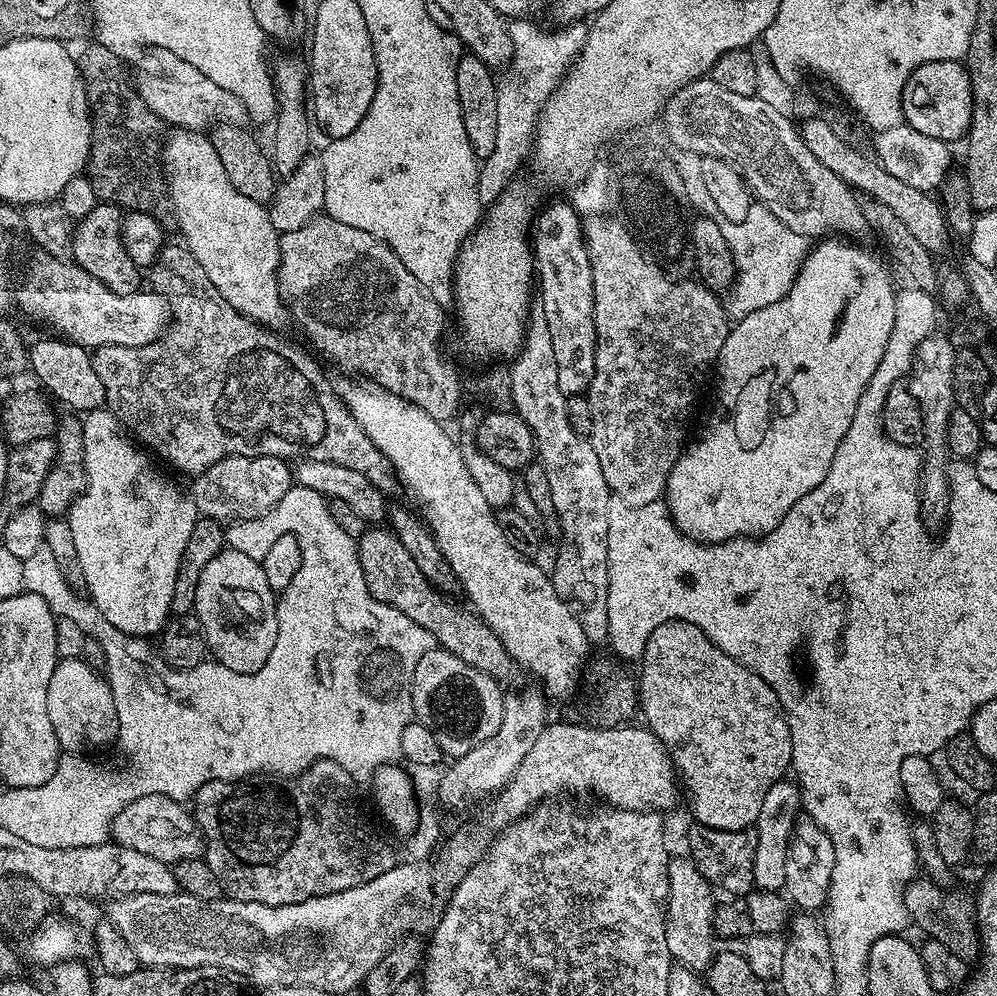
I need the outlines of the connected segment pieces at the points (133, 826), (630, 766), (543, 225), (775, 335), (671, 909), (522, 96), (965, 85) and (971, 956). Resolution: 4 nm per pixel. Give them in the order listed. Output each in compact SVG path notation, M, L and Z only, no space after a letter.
M146 794L132 800L119 812L110 825L110 836L115 843L148 854L160 862L171 865L172 847L184 848L188 839L197 835L198 829L191 811L181 801L162 794Z
M549 722L544 725L542 734L538 734L538 738L534 742L534 746L530 746L530 754L526 754L526 758L522 758L522 766L518 766L518 770L508 779L507 784L495 795L495 798L491 801L492 809L488 812L488 824L495 830L503 830L512 824L515 820L519 820L521 816L527 816L532 811L533 807L539 805L547 796L556 796L560 791L568 792L584 792L591 786L598 795L604 799L605 805L614 808L625 808L631 812L646 812L654 811L661 814L668 814L668 811L675 806L679 800L682 800L682 788L678 783L678 773L676 767L672 765L672 759L668 756L668 751L660 745L660 740L648 729L646 726L639 726L640 728L632 728L636 726L621 726L619 728L597 728L595 726L589 726L584 724L555 724L555 722Z
M568 202L552 204L539 213L534 224L534 272L538 277L538 300L546 326L550 330L550 342L554 342L554 362L558 364L558 390L564 396L587 393L594 378L594 350L596 349L596 327L594 326L594 278L584 244L584 232L579 214Z
M824 238L820 244L809 251L804 265L790 290L778 302L770 302L770 306L762 306L762 310L754 310L754 314L746 314L746 318L735 321L729 327L728 337L720 351L718 372L720 368L720 385L716 388L716 409L704 428L704 433L696 441L689 443L674 462L668 475L668 484L664 488L664 496L672 522L682 536L691 540L701 540L704 544L720 544L723 540L741 538L759 538L764 533L774 530L786 514L790 514L790 506L810 494L818 482L826 478L830 470L830 462L834 462L834 454L838 454L838 446L842 438L846 438L846 430L850 430L850 422L854 422L854 410L858 410L858 398L866 390L870 378L874 378L874 370L878 370L878 362L882 362L882 354L886 354L886 342L890 342L890 334L894 330L894 310L898 288L892 285L892 276L888 268L868 248L859 248L859 243L848 238Z
M687 855L669 859L668 891L664 909L666 946L677 965L689 968L694 973L703 973L712 965L714 947L714 889L708 879L696 868L696 863Z
M516 18L508 26L512 58L496 79L497 145L494 154L482 162L479 172L478 196L482 206L495 202L517 177L516 172L531 153L541 111L572 68L588 37L588 27L582 22L570 22L558 30L546 30L531 20Z
M939 60L926 62L910 74L906 86L902 90L903 123L909 124L918 134L926 134L930 138L938 138L945 142L952 140L963 141L968 135L968 128L972 125L972 79L968 76L968 69L958 60Z
M931 878L913 879L904 889L904 905L908 911L908 919L917 924L925 933L925 937L942 942L950 954L962 958L966 962L976 962L981 959L980 934L981 925L976 925L976 908L972 900L964 892L947 892L947 887L941 886Z

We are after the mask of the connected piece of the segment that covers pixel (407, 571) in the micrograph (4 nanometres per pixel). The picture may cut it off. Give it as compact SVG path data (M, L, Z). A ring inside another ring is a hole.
M368 526L356 540L356 562L362 566L362 574L366 578L366 586L370 590L370 594L374 598L378 598L378 602L386 602L386 606L394 606L394 610L402 610L402 614L406 614L410 618L410 622L418 622L418 626L422 626L422 630L430 630L433 641L450 654L462 658L462 662L482 670L482 674L496 680L501 686L512 686L508 684L515 682L518 665L506 650L506 646L502 646L502 642L494 634L494 630L490 630L490 626L486 626L486 622L480 619L475 612L471 610L463 612L458 605L448 601L451 599L445 593L438 588L433 588L432 583L426 578L426 574L422 574L422 570L418 570L414 558L410 558L406 546L402 546L396 533L387 527L384 527L385 529L380 527L384 526Z

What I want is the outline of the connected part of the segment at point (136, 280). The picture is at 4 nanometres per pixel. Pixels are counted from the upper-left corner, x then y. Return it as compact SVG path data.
M98 202L90 214L86 214L81 220L75 221L72 233L72 257L71 259L86 270L98 282L110 286L114 294L134 294L142 288L142 270L126 254L126 246L122 246L122 234L120 233L121 209L115 204Z

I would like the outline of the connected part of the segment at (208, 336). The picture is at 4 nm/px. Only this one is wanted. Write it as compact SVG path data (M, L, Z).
M169 243L162 249L160 256L178 256L178 262L170 264L172 268L168 272L160 272L160 268L158 268L158 272L154 274L154 283L150 285L151 291L157 292L168 304L170 323L167 332L160 339L146 346L137 348L102 346L91 353L92 365L95 372L98 373L98 379L102 381L105 405L108 411L113 412L120 419L120 423L124 425L125 429L145 449L153 448L158 455L165 456L178 471L189 472L189 477L192 478L199 476L210 466L214 466L214 462L227 456L278 456L285 462L301 460L338 462L338 466L347 466L349 470L358 470L358 474L366 474L366 478L370 478L372 485L380 489L381 492L391 493L392 484L394 485L394 473L388 461L376 449L374 442L370 442L368 435L360 429L355 418L348 413L341 393L337 389L336 392L332 389L332 384L324 377L323 370L298 345L283 340L280 334L269 330L265 325L255 324L253 320L246 318L238 310L234 310L234 306L230 306L230 302L226 302L226 298L222 298L222 294L218 294L218 290L214 290L214 282L210 282L210 278L206 278L206 270L202 270L202 266L198 266L198 258L194 258L194 254L190 254L190 250L184 247L183 243Z

